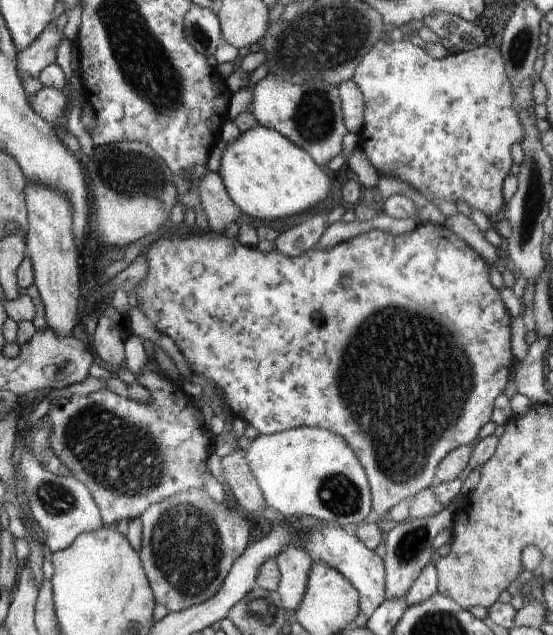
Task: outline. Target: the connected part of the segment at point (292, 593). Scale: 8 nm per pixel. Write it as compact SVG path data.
M298 545L287 546L275 556L275 562L280 570L280 579L276 591L282 600L283 608L289 611L289 616L300 605L311 565L311 557Z

